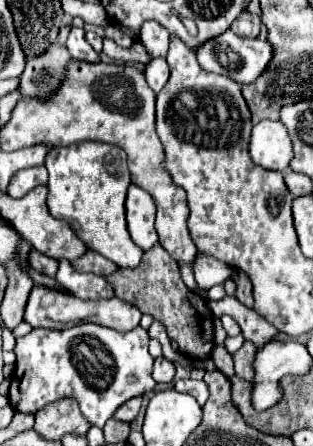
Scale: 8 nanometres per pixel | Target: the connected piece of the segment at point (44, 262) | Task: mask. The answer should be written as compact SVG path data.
M30 249L30 267L40 271L40 273L46 273L48 277L54 277L56 275L56 269L58 269L58 261L56 259L50 259L42 253L38 253L36 249Z

